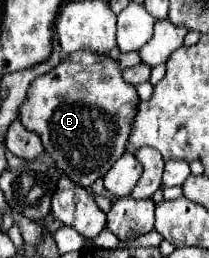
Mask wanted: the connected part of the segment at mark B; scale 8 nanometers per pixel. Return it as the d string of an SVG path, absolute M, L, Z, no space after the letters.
M80 50L80 54L70 54L68 60L62 60L52 72L32 82L32 90L28 90L28 102L20 106L20 122L24 122L28 130L34 130L42 138L44 150L56 160L56 166L62 168L72 182L90 188L92 182L102 178L108 168L126 152L126 142L138 104L140 98L136 86L124 80L118 60L98 58L98 54Z

